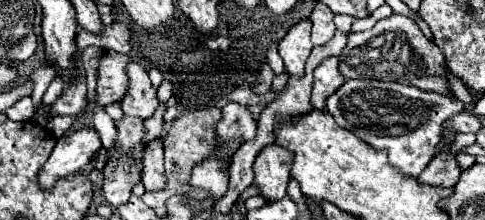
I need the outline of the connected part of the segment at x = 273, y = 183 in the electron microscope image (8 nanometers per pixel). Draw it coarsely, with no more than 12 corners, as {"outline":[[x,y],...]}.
{"outline":[[270,144],[254,160],[258,194],[266,202],[286,196],[292,154]]}

